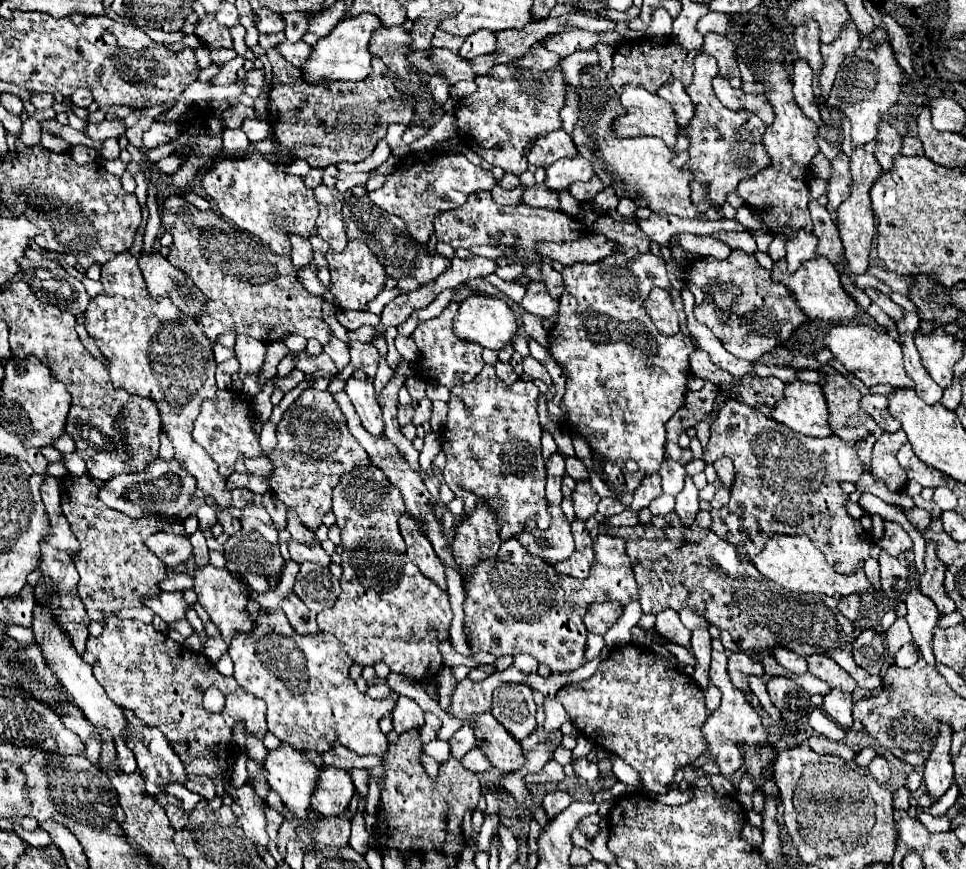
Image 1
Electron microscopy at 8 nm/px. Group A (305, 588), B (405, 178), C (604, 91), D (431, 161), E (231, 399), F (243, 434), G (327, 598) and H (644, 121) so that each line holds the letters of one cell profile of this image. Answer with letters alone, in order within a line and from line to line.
A G
B D
C
E F
H

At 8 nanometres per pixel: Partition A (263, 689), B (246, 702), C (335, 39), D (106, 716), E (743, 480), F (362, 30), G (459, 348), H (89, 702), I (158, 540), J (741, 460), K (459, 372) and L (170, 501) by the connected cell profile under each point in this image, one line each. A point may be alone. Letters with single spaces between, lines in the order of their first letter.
A
B
C F
D H
E J
G K
I
L

